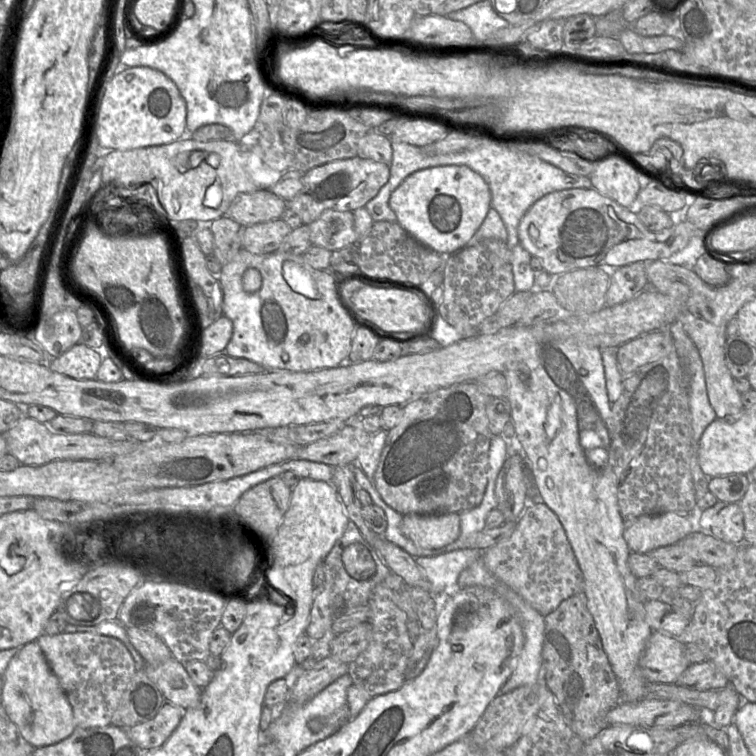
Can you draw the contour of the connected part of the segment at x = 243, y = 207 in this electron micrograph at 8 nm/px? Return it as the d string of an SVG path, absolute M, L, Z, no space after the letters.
M258 189L251 193L240 194L231 203L227 215L242 227L281 219L286 202L269 189Z

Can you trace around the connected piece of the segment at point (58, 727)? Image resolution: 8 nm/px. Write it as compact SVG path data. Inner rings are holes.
M36 641L21 647L3 674L1 703L24 739L34 748L56 744L77 728L73 709Z

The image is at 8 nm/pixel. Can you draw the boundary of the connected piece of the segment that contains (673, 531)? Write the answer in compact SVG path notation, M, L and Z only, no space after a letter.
M665 512L643 515L626 522L623 537L632 553L646 554L678 543L691 533L691 523L685 513Z

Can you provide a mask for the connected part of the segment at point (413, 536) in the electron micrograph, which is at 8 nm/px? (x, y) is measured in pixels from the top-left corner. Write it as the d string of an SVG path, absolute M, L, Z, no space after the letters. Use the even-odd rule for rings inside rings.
M405 514L400 525L402 534L425 549L441 549L460 535L460 514Z

